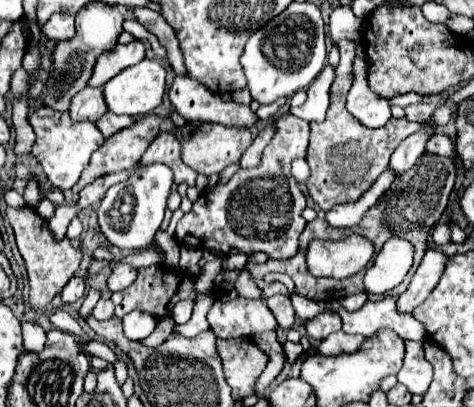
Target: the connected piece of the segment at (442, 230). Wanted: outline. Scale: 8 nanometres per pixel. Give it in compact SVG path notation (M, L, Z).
M439 223L433 227L431 231L431 239L437 243L437 245L445 245L451 241L451 231L449 231L449 225L447 223Z

